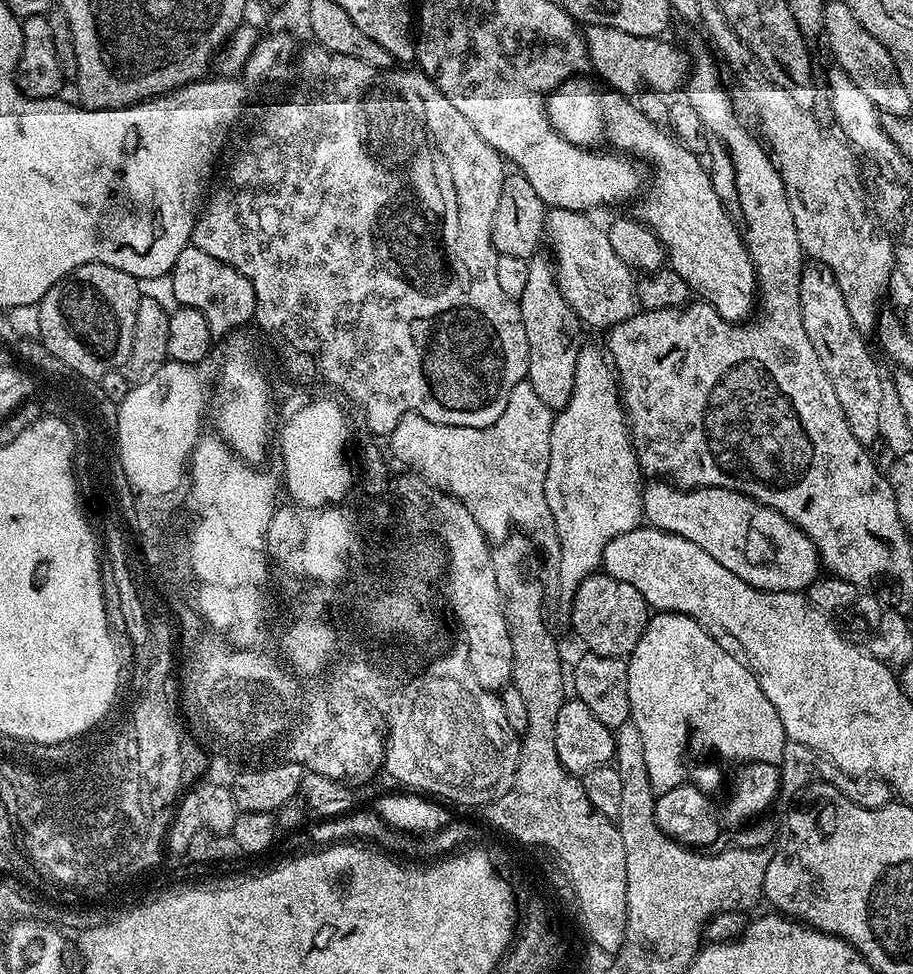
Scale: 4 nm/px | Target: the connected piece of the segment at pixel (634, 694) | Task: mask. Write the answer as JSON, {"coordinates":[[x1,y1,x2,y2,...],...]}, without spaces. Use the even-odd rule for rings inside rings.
{"coordinates":[[662,612,653,615,649,619,642,638,638,638,638,646,634,646,632,655,627,657,628,681,630,682,630,710,631,719,638,726,638,734,642,734,642,754,646,754,646,774,650,774,650,786,652,791,659,794,668,790,674,790,680,784,694,784,704,793,712,794,716,788,716,764,712,759,717,756,720,760,740,760,739,762,766,762,779,765,784,745,789,743,788,735,784,732,782,718,778,718,778,710,770,703,770,698,762,694,762,686,758,686,758,678,736,656,726,654,722,646,698,622,694,622,689,616,683,616,677,612]]}

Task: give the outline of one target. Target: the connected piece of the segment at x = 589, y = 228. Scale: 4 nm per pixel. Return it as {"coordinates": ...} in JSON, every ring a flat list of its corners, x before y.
{"coordinates":[[548,208,544,213,543,239,556,247,556,284,581,325,607,330,636,315,638,280,626,262,614,254,607,231,590,217,583,212]]}

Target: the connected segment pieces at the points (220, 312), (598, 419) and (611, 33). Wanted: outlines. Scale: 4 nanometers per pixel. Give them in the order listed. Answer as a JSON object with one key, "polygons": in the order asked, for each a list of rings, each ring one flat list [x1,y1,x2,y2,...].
{"polygons":[[[189,246,182,250,182,254,178,254,178,262,174,262,170,275,180,305,201,312,213,337,229,337,240,330,243,324,253,323,256,314,254,286,238,270,234,270,234,266,206,254,206,250]],[[581,347,578,354,578,366,574,370,574,390,570,394,570,402,555,413,550,430,550,466,546,470,546,506,550,506,550,514,554,514,554,526,560,539,560,592,564,598,571,597,573,592,578,590,578,586,593,572,597,571,604,563,604,551,609,542,618,538,618,534,626,534,630,530,641,527,644,515,644,497,642,495,642,473,640,463,636,461,636,451,632,448,632,437,628,435,628,417,624,415,624,404,620,400,620,385,616,378,616,370,609,360,607,351,603,347,588,348]],[[587,26,583,33,591,67,596,67,597,74,601,76,599,79,613,92,629,98,635,97,644,89,669,94,679,84,681,87,685,83,690,71,689,57,683,56,674,45,663,44,663,39,626,34,623,30,614,30,610,26]]]}

